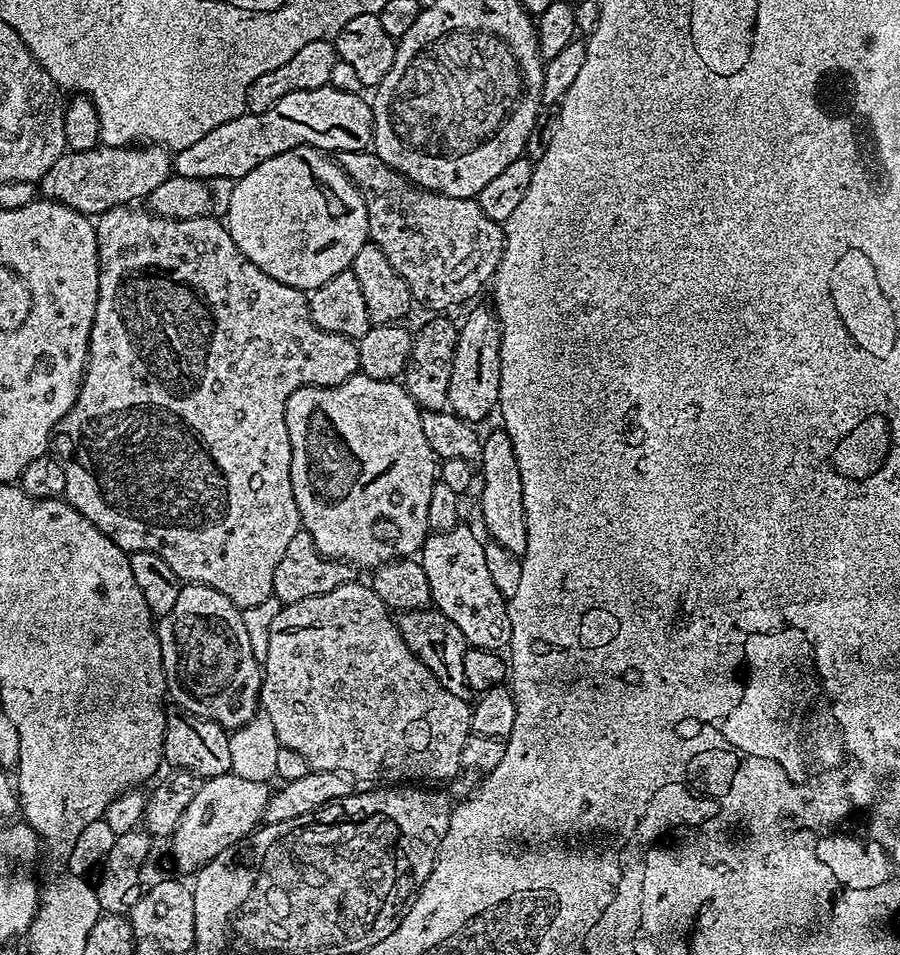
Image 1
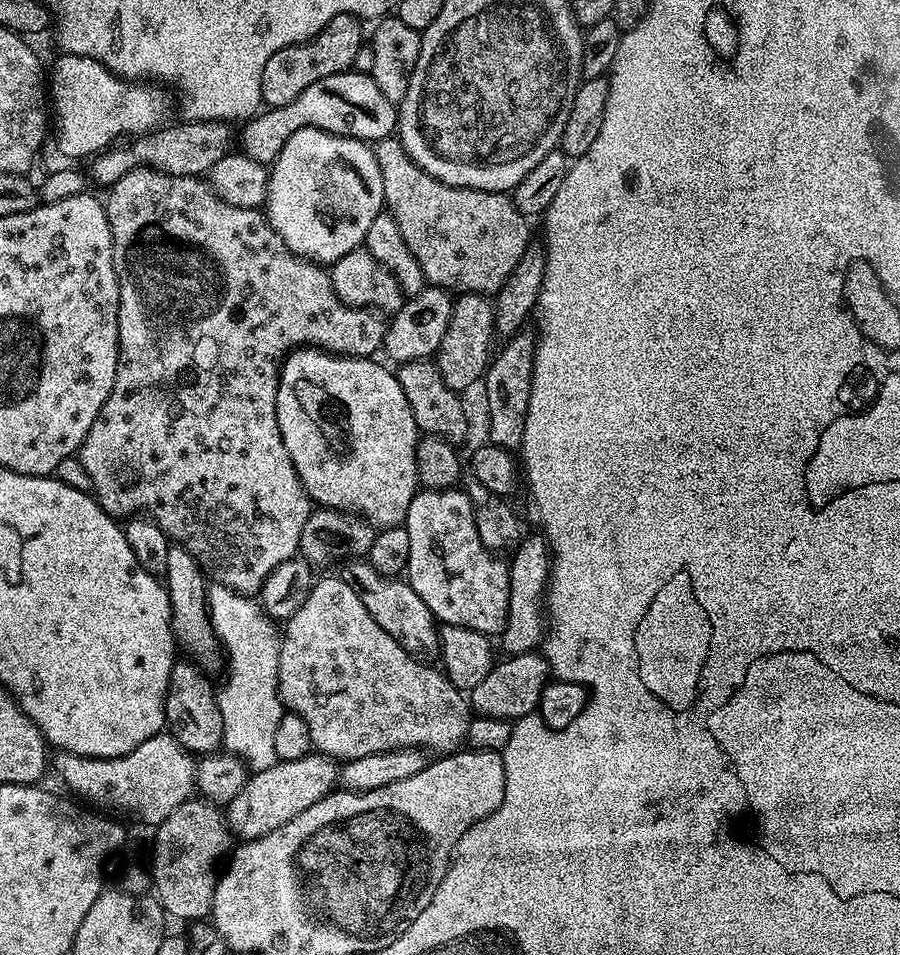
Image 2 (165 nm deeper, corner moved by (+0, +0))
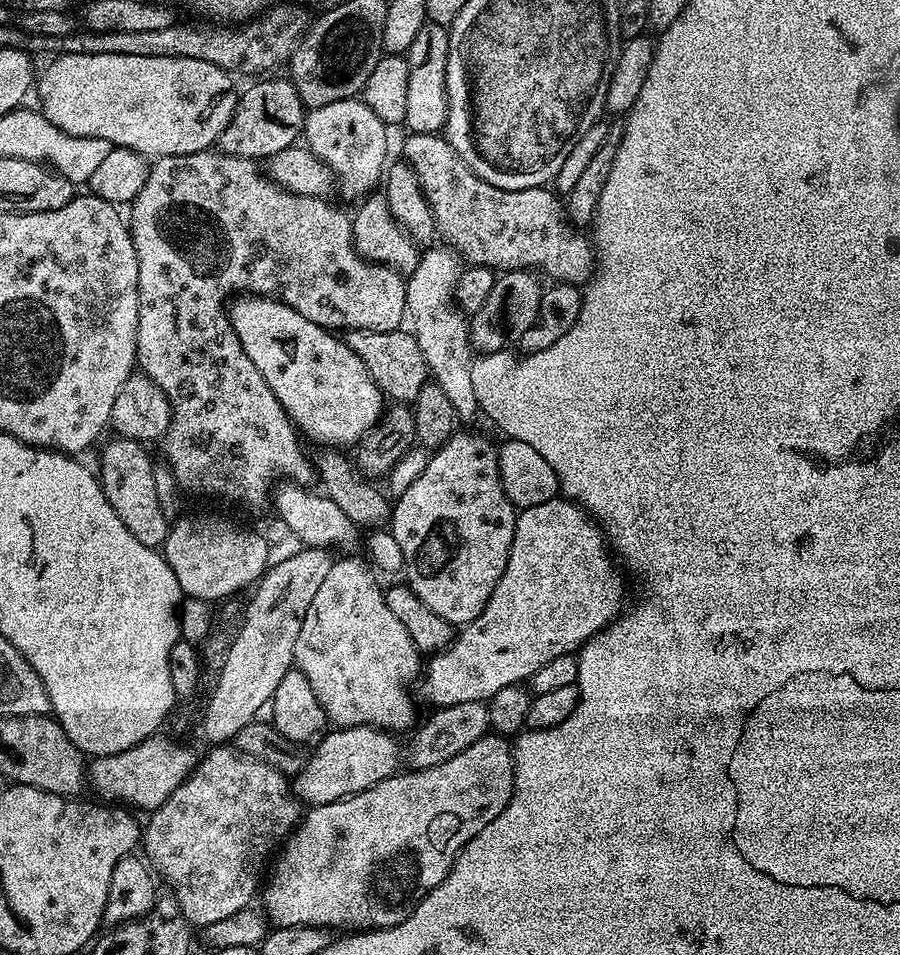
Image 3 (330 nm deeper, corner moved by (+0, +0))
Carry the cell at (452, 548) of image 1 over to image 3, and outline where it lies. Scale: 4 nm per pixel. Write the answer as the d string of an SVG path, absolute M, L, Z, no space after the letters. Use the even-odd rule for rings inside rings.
M456 430L440 448L429 455L426 470L410 482L410 490L395 497L390 508L390 531L402 546L403 575L409 588L446 622L454 626L469 624L482 614L498 578L506 570L518 509L506 498L498 470L498 448L480 432Z

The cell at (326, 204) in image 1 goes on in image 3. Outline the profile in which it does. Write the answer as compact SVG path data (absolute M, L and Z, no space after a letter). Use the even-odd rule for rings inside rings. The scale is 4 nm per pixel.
M363 99L339 100L330 102L326 106L318 106L311 109L304 117L303 143L309 152L312 152L323 164L338 177L338 190L348 200L353 202L367 197L381 183L386 172L388 156L388 132L389 129L364 105Z

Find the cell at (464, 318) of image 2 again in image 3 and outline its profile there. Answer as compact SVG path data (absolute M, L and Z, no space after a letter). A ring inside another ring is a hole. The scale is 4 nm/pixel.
M504 270L497 275L490 298L482 302L482 310L470 316L469 338L477 353L500 352L511 344L521 343L526 330L538 318L539 302L546 289L544 284L540 285L539 279L541 277L532 270Z

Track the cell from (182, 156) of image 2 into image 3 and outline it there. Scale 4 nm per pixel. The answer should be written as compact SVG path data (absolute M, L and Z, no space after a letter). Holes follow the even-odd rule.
M272 78L257 79L253 88L245 92L243 89L239 93L232 121L220 135L219 151L238 158L264 162L269 156L278 154L278 150L293 147L301 139L306 109L302 98L298 98L298 90L292 85L291 79L268 79Z

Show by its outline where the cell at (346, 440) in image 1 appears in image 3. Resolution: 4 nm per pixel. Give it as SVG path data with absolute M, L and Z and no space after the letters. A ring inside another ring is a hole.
M237 295L226 311L246 358L258 366L258 374L303 435L324 444L320 446L356 446L384 415L384 393L362 366L362 358L335 331L302 318L298 310L271 296Z

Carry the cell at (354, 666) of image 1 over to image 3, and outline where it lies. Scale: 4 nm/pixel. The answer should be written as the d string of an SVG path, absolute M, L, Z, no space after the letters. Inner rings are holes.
M337 559L330 566L330 574L326 574L322 586L318 586L318 594L314 594L314 602L310 602L306 618L302 618L294 664L306 674L322 710L326 710L329 721L336 728L368 724L393 734L407 733L417 723L416 704L407 688L412 679L415 681L421 675L422 653L410 634L406 634L406 626L402 626L390 606L386 606L382 584L376 581L377 573L365 561L364 564L360 560Z

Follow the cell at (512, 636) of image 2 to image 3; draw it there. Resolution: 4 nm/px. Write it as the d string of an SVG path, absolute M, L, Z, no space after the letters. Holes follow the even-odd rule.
M557 498L519 509L506 570L502 578L498 578L494 594L490 594L482 614L463 625L452 643L435 653L429 664L427 661L426 671L419 681L421 694L428 696L436 708L458 706L458 702L486 702L498 694L498 690L506 690L506 686L523 685L535 672L542 670L546 662L554 662L554 658L562 658L562 654L579 653L584 643L625 611L625 573L619 567L616 569L611 559L603 528L573 500Z

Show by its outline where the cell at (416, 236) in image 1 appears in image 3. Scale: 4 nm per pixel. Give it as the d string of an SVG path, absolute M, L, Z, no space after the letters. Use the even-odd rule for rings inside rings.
M414 132L405 137L403 159L414 170L420 189L428 199L428 209L432 211L439 239L469 265L477 264L493 270L539 270L545 277L549 276L549 281L577 286L587 285L592 279L598 264L596 249L591 239L570 223L565 201L551 187L502 190L478 178L443 135Z

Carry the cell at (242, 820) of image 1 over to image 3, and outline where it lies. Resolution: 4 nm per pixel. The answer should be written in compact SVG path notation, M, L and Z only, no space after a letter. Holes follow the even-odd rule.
M368 724L329 731L322 742L311 749L303 770L294 777L297 799L308 806L338 802L397 775L402 764L402 748L396 745L396 740L393 733Z

